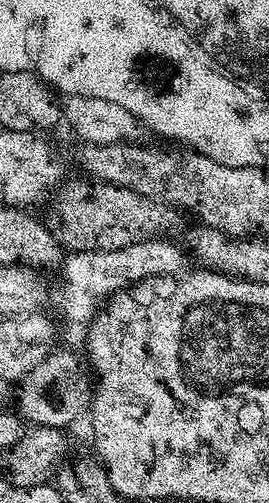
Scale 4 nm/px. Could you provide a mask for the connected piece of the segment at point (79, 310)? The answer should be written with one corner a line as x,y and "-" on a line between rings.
156,237
116,251
70,252
58,268
59,280
55,283
55,303
59,306
60,313
71,323
90,324
100,310
101,304
118,291
141,283
145,279
171,277
182,272
182,253
173,244
163,242
167,241

